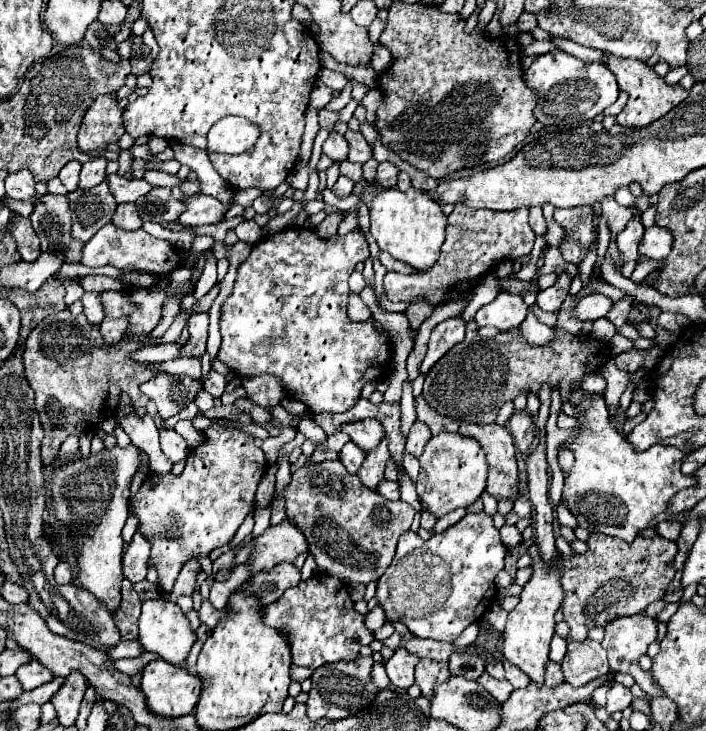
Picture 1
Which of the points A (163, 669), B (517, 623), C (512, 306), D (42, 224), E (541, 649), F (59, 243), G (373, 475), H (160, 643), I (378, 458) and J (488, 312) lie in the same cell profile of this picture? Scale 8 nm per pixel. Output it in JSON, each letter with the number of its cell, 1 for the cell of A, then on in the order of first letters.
{"A":1,"B":2,"C":3,"D":4,"E":2,"F":4,"G":5,"H":6,"I":5,"J":3}

